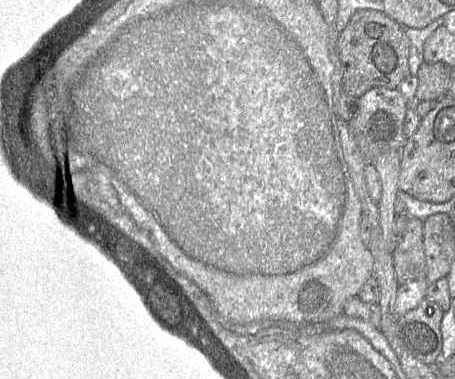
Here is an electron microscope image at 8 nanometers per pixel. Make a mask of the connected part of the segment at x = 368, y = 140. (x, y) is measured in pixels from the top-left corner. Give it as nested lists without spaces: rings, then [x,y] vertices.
[[[373,87],[357,98],[357,111],[347,121],[350,133],[361,150],[367,164],[389,150],[402,150],[407,136],[403,123],[408,102],[398,88]]]

